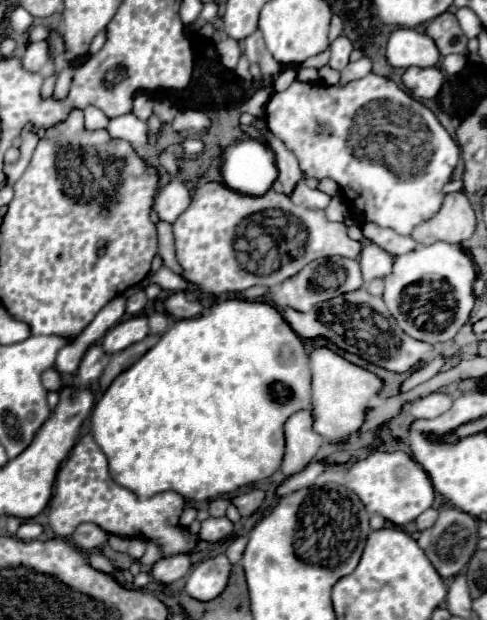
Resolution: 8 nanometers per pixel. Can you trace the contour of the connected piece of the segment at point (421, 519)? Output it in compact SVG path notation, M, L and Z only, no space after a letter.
M427 509L425 513L421 513L413 523L417 527L417 531L423 531L423 529L429 529L437 519L437 509Z

